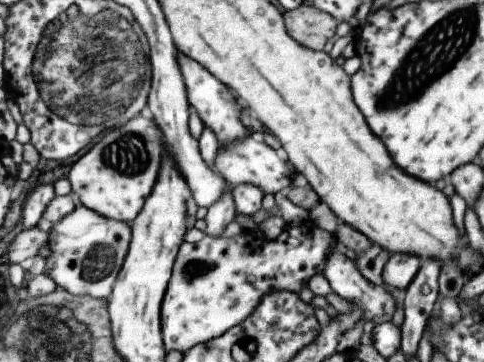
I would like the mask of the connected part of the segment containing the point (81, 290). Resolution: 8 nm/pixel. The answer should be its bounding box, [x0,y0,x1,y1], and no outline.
[46,203,131,300]

